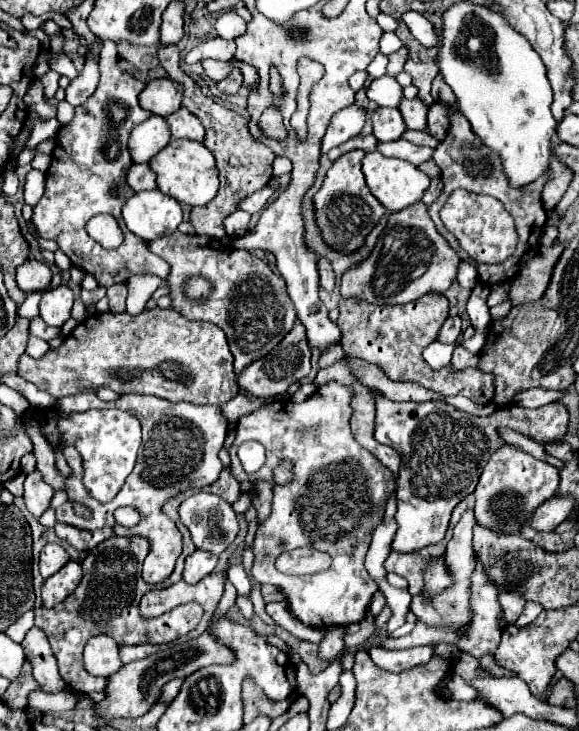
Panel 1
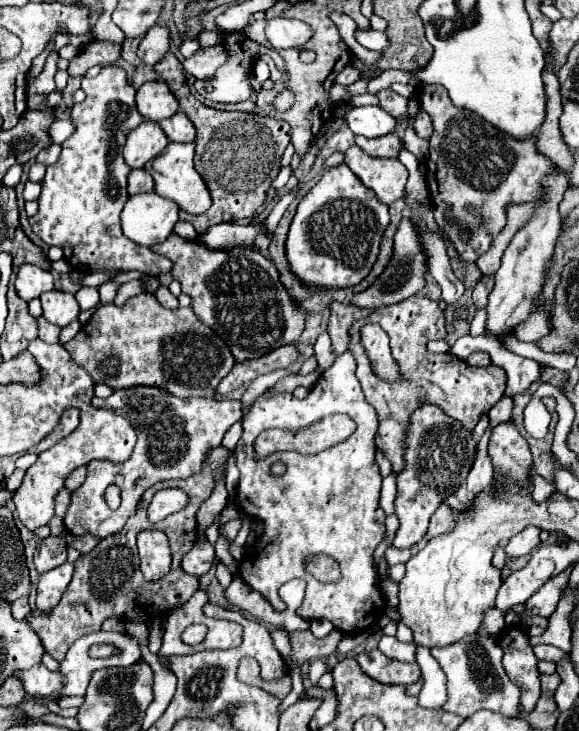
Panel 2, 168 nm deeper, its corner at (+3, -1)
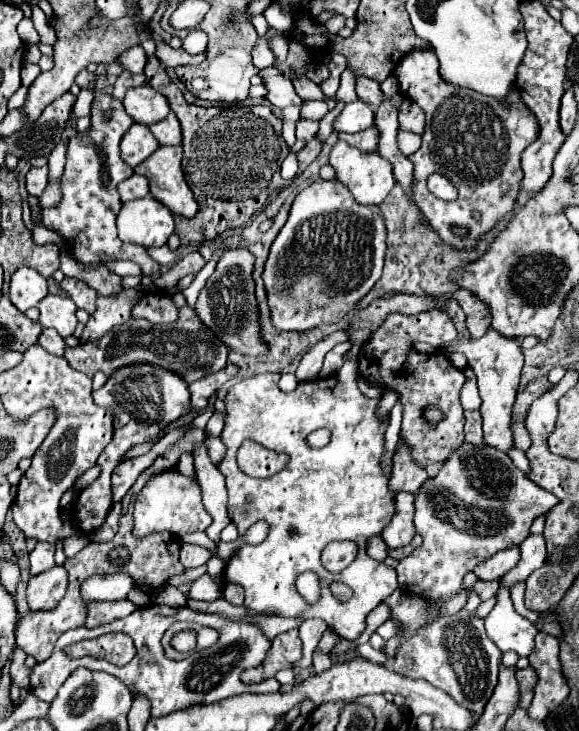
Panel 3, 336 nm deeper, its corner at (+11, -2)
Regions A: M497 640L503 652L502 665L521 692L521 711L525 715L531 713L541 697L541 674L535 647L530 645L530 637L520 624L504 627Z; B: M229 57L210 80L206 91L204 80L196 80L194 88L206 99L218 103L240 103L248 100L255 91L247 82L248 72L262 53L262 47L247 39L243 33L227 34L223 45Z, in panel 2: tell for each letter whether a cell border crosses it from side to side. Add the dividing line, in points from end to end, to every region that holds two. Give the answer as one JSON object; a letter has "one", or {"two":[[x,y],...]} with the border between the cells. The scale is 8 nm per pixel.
{"A":"one","B":"one"}

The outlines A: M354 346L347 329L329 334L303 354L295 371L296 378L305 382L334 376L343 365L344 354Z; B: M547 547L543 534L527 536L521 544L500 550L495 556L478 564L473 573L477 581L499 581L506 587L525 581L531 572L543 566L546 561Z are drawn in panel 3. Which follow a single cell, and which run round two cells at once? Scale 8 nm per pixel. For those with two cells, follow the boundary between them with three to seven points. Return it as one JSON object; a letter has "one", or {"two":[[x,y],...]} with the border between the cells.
{"A":{"two":[[348,339],[338,342],[323,356],[317,377]]},"B":{"two":[[517,547],[519,553],[518,561],[500,582]]}}

